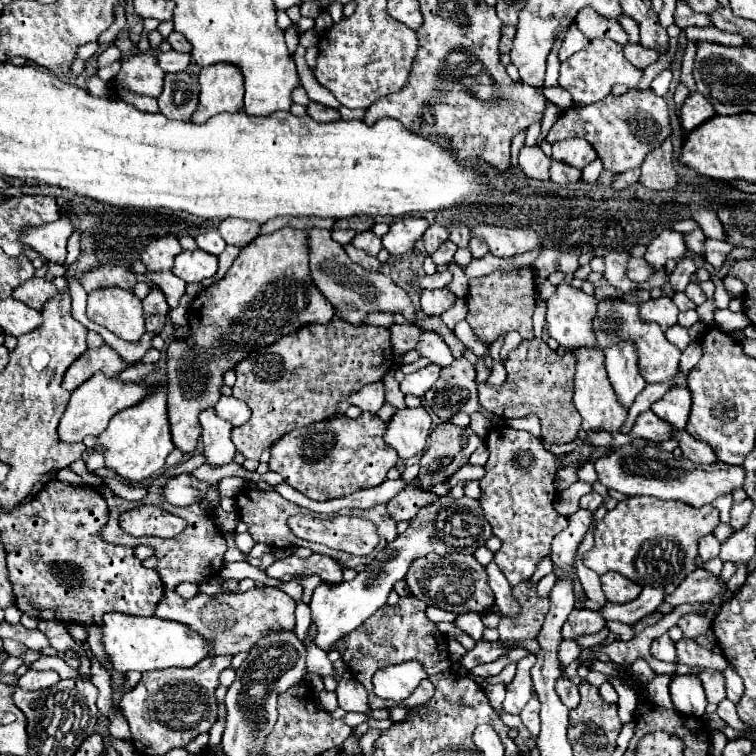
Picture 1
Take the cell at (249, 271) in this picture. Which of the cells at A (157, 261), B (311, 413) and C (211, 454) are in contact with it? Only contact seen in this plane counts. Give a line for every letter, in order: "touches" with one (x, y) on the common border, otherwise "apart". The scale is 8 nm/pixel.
A: apart
B: touches (281, 338)
C: touches (199, 420)

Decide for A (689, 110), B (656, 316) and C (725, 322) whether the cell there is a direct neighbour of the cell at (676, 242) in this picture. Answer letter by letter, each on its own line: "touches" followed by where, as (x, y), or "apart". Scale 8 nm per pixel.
A: apart
B: apart
C: apart

